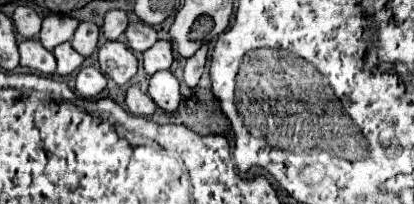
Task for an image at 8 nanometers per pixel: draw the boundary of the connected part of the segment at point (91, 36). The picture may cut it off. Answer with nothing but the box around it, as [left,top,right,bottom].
[70,21,100,57]

